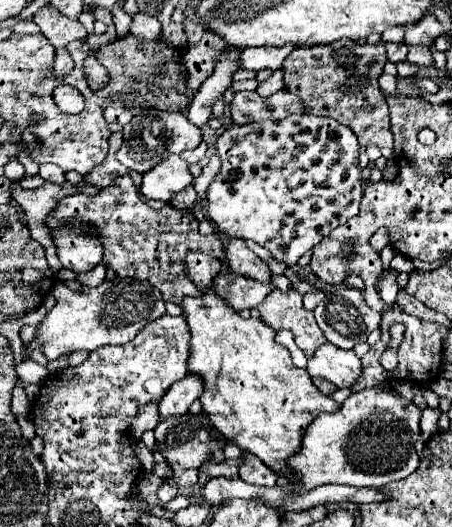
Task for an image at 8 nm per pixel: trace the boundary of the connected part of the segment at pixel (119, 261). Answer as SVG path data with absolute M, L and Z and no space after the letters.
M118 177L96 197L88 197L84 193L64 197L56 205L54 215L58 215L58 219L78 217L80 221L92 225L94 231L102 237L106 267L114 269L118 277L136 277L148 281L162 293L166 301L176 305L180 305L188 295L198 295L198 289L186 279L184 273L186 251L196 249L206 255L224 259L222 241L218 237L200 235L198 221L190 209L178 209L172 203L166 203L156 211L142 201L140 193L136 193L136 185L126 177Z

